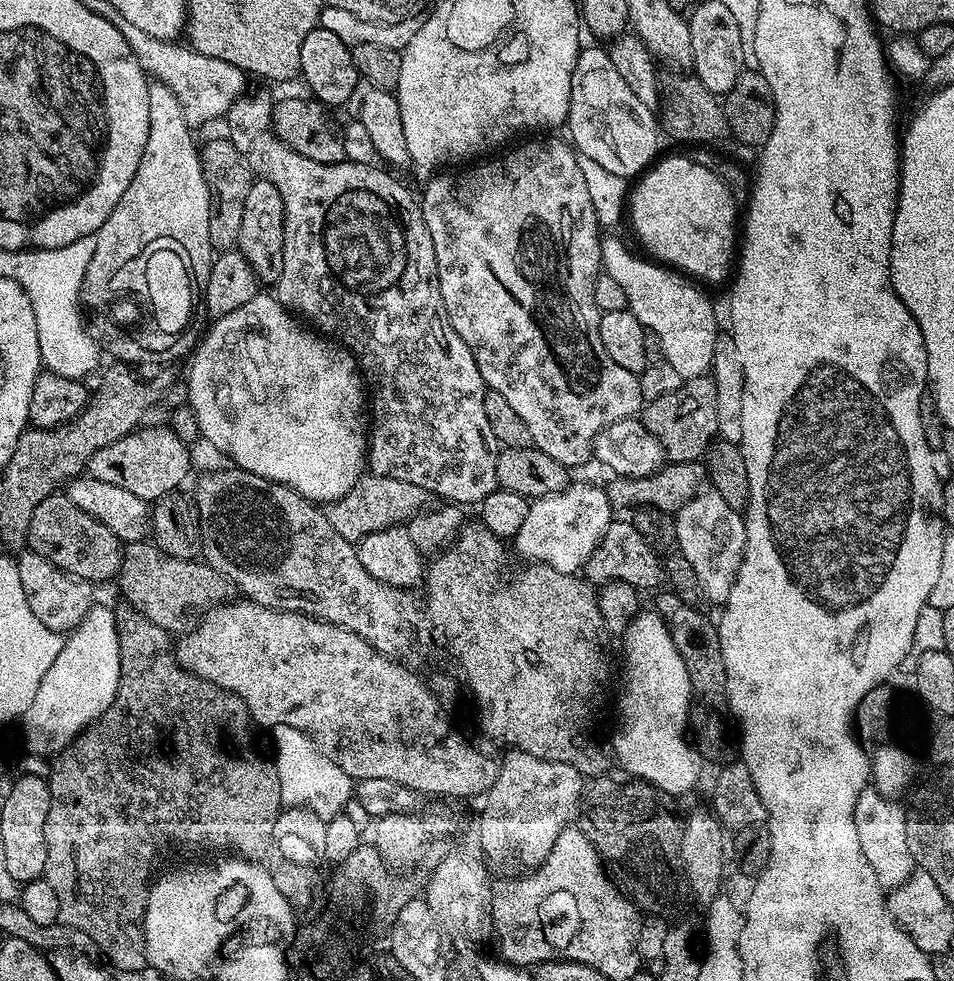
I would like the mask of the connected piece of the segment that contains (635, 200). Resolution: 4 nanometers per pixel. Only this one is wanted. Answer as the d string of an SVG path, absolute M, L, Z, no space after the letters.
M668 156L662 160L649 167L639 177L640 185L630 192L630 220L632 216L637 238L657 261L689 277L697 276L692 277L697 281L727 281L738 248L737 197L699 159Z

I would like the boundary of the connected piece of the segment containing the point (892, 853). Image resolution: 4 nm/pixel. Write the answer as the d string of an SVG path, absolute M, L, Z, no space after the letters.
M867 788L855 804L854 814L859 846L866 860L870 862L880 886L886 890L896 888L912 875L915 869L913 856L904 842L906 840L904 808L897 801L879 794L874 788Z

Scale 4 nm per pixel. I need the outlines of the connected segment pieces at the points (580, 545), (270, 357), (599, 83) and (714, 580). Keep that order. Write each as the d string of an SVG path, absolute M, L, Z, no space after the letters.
M569 483L563 492L553 496L542 496L533 499L528 505L526 522L522 522L522 530L514 538L514 545L525 556L525 561L537 564L548 564L559 572L579 573L588 563L600 541L608 533L608 527L614 519L614 507L608 500L608 493L596 484Z
M257 294L250 302L246 302L246 306L238 306L238 310L226 314L211 326L213 328L205 334L204 341L201 344L199 341L195 345L190 356L192 369L186 373L188 404L198 418L201 437L205 441L208 439L218 451L225 452L232 459L229 461L235 467L258 474L276 484L284 484L287 488L293 488L298 495L304 496L308 500L331 502L346 495L358 483L362 473L365 471L369 441L369 437L366 435L366 388L362 383L362 373L356 363L355 356L352 355L349 349L339 343L309 330L272 294L268 294L268 296Z
M581 47L576 60L566 129L579 155L594 158L594 162L598 162L602 170L610 170L610 174L636 178L657 159L661 136L658 120L653 109L642 106L634 90L626 86L626 78L618 74L608 48L596 47L600 48Z
M701 490L677 509L674 519L678 552L684 555L685 562L692 567L705 598L716 606L722 606L728 600L740 564L744 561L746 532L743 515L726 506L722 494L715 490Z

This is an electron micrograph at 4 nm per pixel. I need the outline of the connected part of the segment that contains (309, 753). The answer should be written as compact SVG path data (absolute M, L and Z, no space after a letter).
M281 724L272 730L276 742L274 763L278 774L279 796L283 807L303 807L330 821L338 816L353 797L354 782L326 754L318 750L306 733Z

